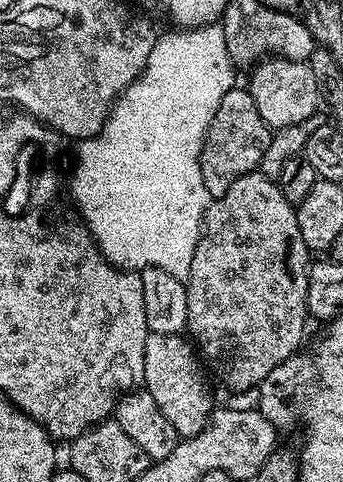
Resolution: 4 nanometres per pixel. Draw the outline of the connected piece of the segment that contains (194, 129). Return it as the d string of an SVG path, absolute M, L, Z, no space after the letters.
M221 25L182 28L174 33L178 34L161 35L155 41L144 72L118 95L100 133L77 143L70 194L75 208L82 213L81 221L110 265L138 272L145 266L155 266L184 280L192 272L202 217L212 201L202 183L200 151L220 100L235 89L236 67L228 56Z

